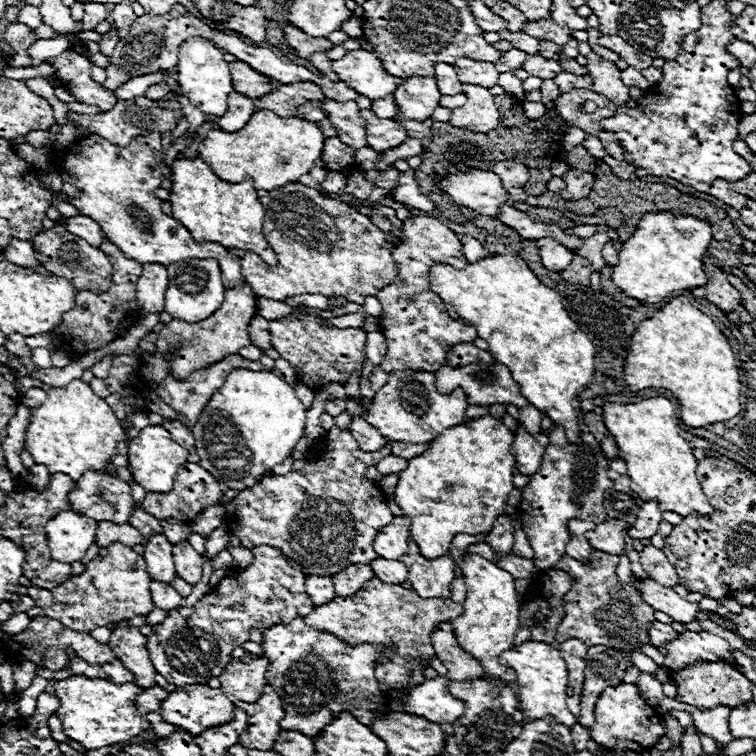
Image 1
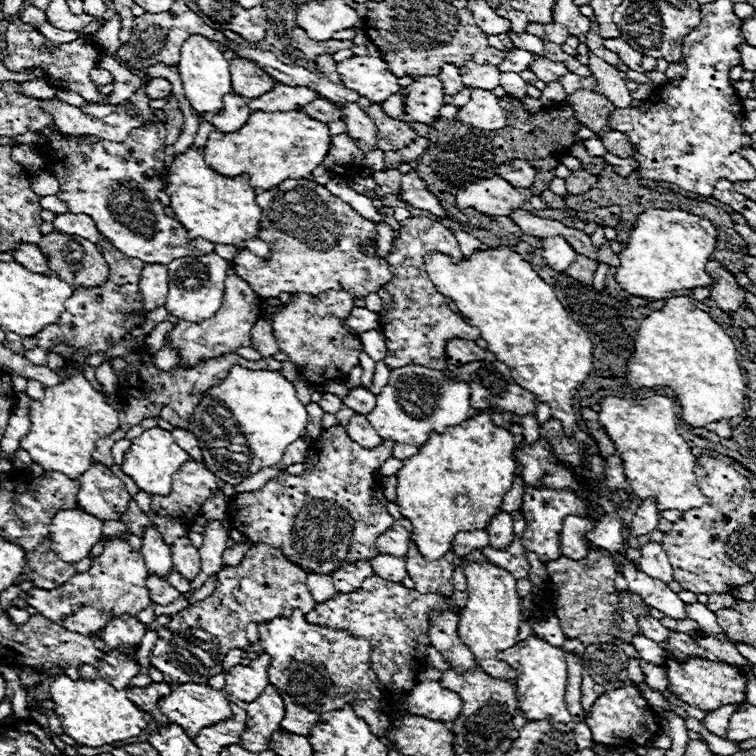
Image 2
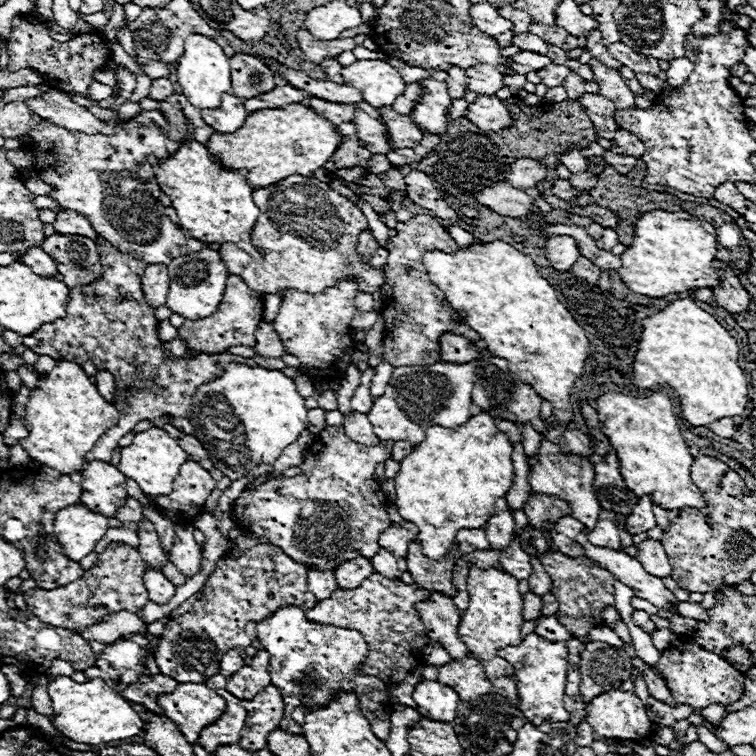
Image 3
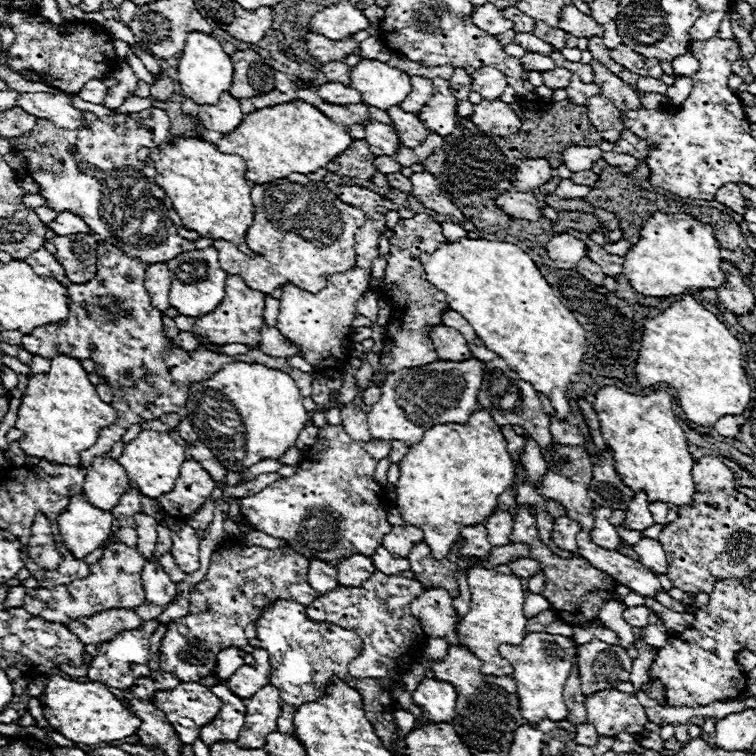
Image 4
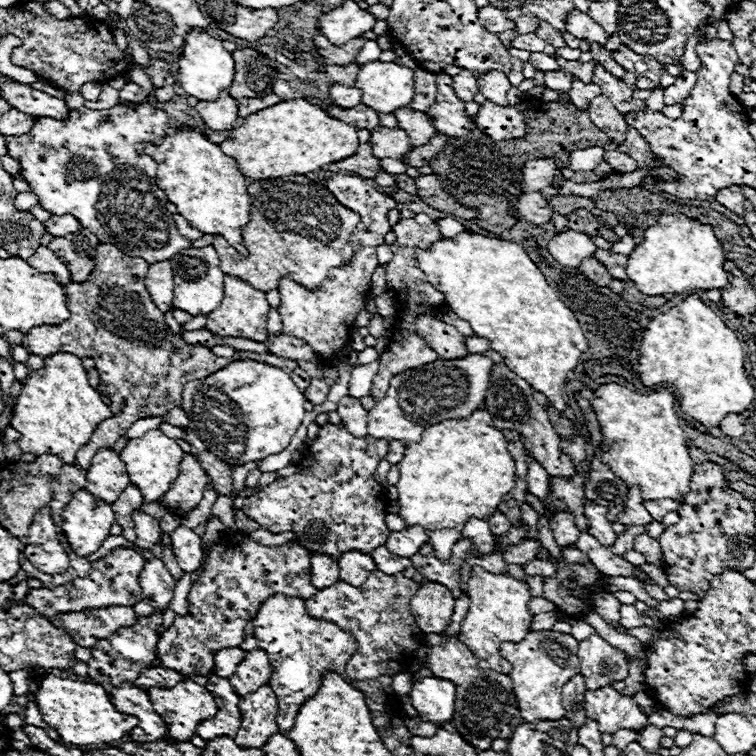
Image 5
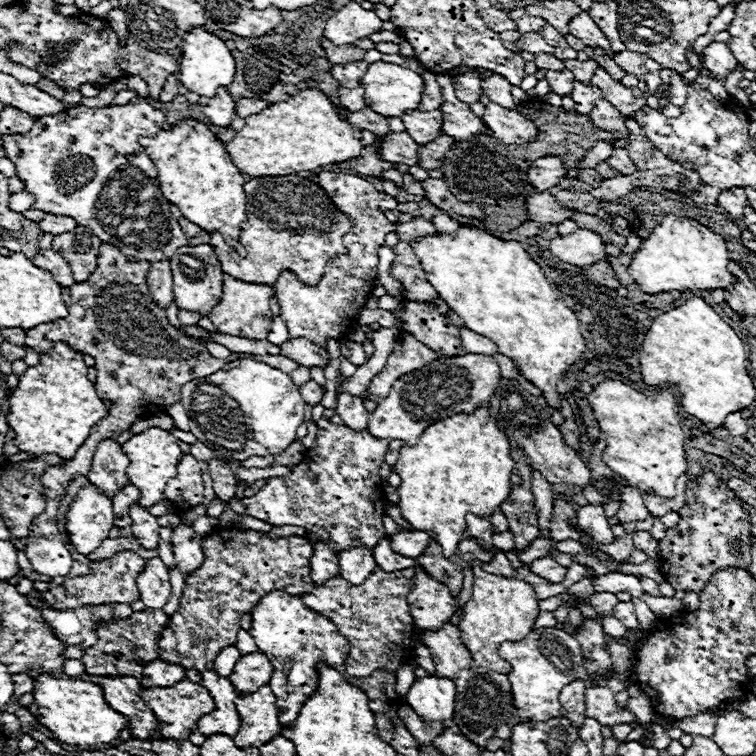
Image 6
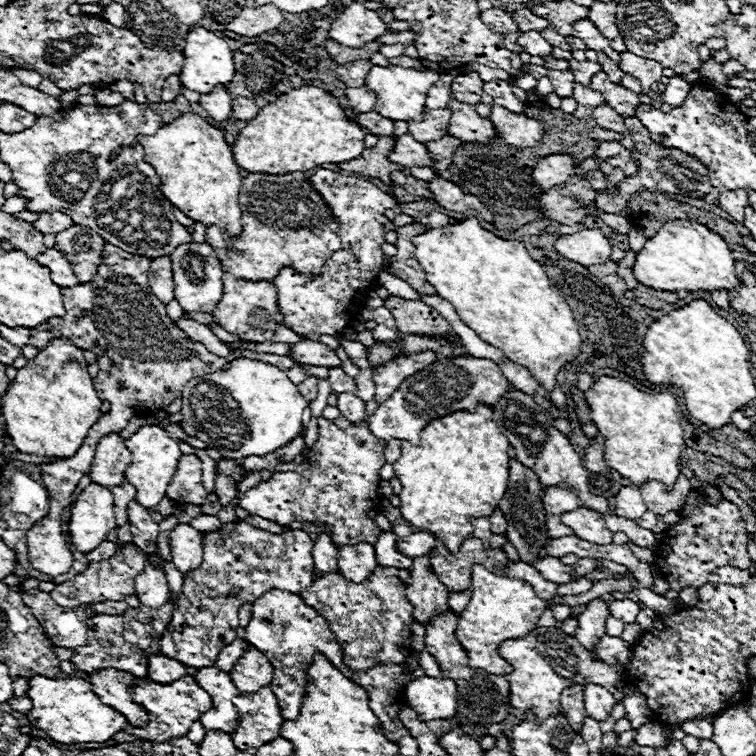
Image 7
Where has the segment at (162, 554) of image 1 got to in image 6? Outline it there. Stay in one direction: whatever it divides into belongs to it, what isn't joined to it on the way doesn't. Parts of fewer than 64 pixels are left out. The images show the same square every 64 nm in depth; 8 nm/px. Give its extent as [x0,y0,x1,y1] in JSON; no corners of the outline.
[130,504,158,550]

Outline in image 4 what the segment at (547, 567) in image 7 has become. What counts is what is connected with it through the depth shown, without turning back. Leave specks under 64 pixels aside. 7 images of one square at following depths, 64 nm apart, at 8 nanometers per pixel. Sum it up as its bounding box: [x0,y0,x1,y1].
[508,558,542,578]

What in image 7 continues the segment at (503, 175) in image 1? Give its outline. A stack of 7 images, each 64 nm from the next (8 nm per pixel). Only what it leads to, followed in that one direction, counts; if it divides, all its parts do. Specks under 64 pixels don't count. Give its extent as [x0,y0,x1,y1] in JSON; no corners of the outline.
[532,154,578,190]

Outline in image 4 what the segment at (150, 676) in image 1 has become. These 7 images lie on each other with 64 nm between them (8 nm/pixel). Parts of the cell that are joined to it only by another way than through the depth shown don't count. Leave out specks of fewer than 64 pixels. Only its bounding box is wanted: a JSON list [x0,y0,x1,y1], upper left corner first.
[68,608,142,644]

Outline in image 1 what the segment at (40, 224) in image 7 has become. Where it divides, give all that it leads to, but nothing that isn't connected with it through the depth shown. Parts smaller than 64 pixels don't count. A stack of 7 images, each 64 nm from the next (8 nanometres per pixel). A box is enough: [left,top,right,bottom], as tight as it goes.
[64,216,104,246]

